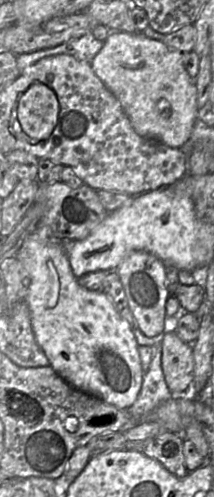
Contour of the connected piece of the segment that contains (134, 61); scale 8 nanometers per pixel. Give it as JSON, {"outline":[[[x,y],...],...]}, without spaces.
{"outline":[[[111,31],[90,66],[96,76],[119,102],[134,131],[141,137],[171,148],[181,148],[189,139],[198,117],[194,79],[185,71],[182,53],[140,32]]]}

